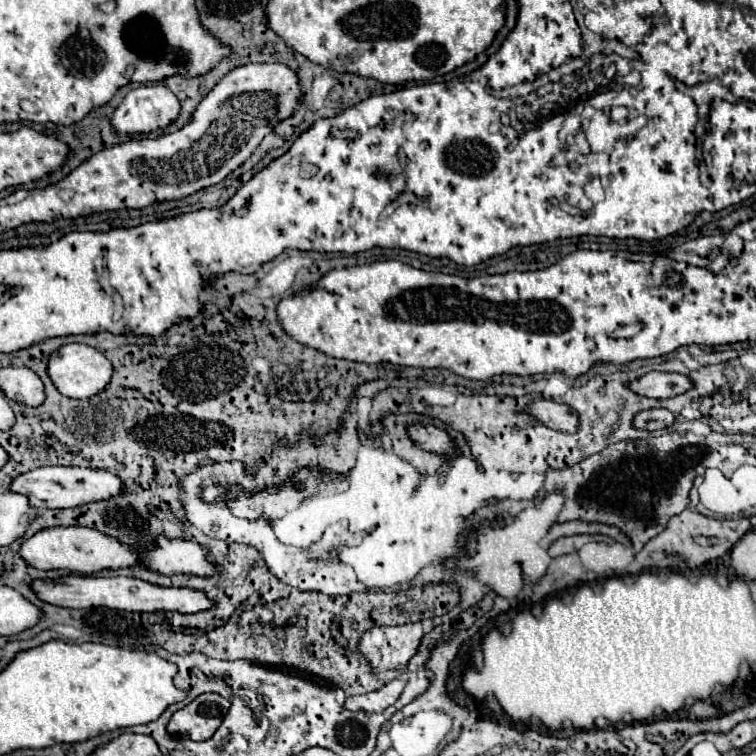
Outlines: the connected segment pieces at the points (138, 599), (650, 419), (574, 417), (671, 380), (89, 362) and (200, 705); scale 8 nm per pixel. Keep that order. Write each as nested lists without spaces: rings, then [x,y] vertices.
[[[63,576],[59,580],[35,580],[33,590],[37,596],[49,604],[63,608],[91,608],[91,606],[107,606],[113,610],[125,612],[179,612],[179,614],[195,614],[203,610],[211,610],[215,604],[209,600],[205,592],[191,588],[165,588],[155,586],[137,578],[105,578],[105,576]]]
[[[665,408],[643,410],[633,418],[633,428],[639,430],[663,430],[675,422],[675,414],[667,412]]]
[[[537,398],[531,406],[529,412],[543,422],[545,426],[557,430],[557,432],[565,432],[565,434],[573,434],[579,430],[579,414],[565,404],[557,404],[551,400],[543,400]]]
[[[649,372],[631,384],[637,394],[649,398],[673,398],[687,392],[691,386],[693,380],[689,376],[669,372]]]
[[[65,344],[57,352],[51,354],[47,372],[49,372],[55,388],[63,396],[85,400],[85,398],[91,398],[91,396],[105,390],[105,386],[111,382],[113,366],[99,350],[95,350],[95,348],[87,346],[87,344]]]
[[[201,694],[183,710],[173,714],[167,730],[169,734],[187,736],[197,742],[209,740],[223,722],[229,706],[231,702],[219,694]]]

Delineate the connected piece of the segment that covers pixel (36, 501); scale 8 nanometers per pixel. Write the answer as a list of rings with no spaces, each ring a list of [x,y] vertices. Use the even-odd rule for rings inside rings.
[[[45,466],[15,478],[11,490],[25,494],[33,508],[75,508],[81,504],[115,498],[119,492],[123,492],[123,480],[107,470],[79,466]]]

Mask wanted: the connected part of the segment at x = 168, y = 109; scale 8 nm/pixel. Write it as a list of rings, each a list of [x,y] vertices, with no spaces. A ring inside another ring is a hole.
[[[143,84],[131,90],[111,116],[111,126],[119,136],[149,134],[167,128],[181,112],[177,96],[163,84]]]

